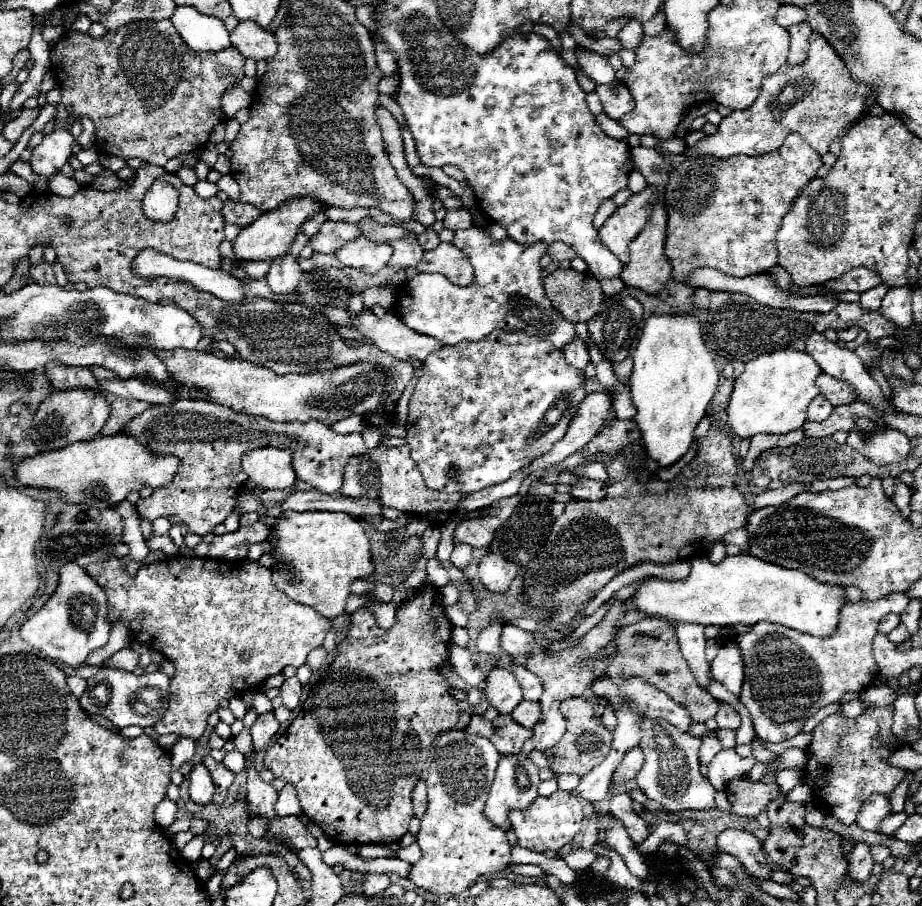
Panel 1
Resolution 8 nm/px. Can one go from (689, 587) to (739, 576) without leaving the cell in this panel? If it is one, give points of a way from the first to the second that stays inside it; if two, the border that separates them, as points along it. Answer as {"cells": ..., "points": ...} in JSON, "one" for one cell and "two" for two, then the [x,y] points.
{"cells":"one","points":[[714,580]]}

